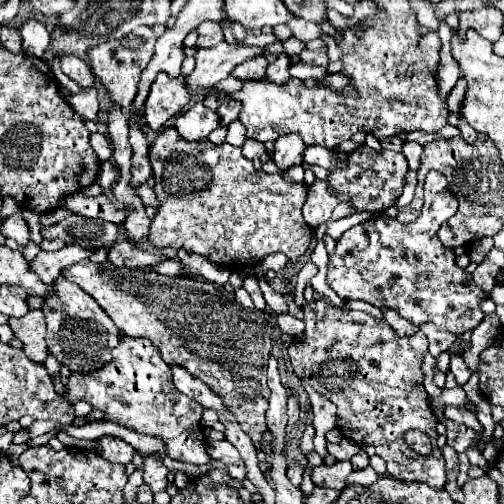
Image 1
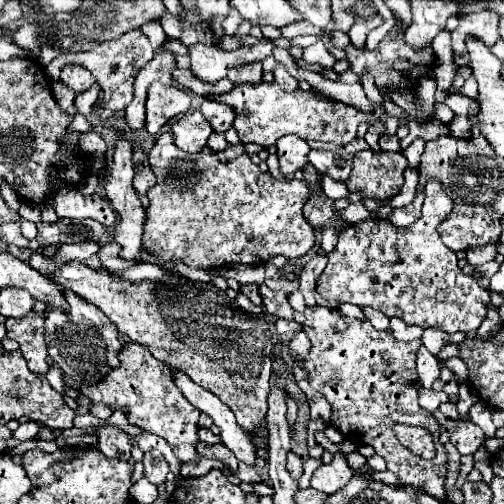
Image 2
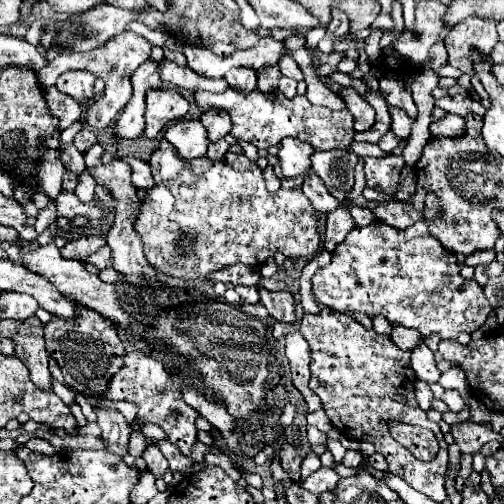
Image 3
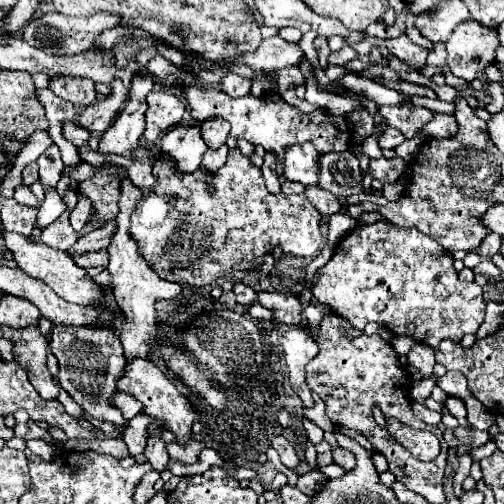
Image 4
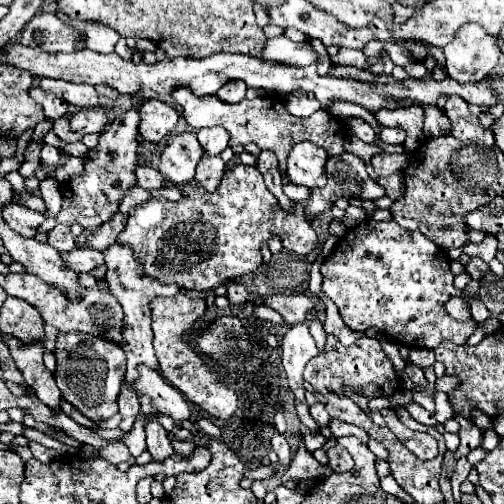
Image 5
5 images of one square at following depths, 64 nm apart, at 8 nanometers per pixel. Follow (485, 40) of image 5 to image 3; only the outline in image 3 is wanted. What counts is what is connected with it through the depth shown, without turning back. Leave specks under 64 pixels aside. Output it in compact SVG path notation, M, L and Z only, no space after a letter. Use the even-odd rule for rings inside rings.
M470 16L456 24L450 34L444 38L446 50L448 50L448 64L452 66L461 66L461 70L474 74L473 60L471 56L472 48L478 52L490 54L490 50L496 46L498 34L496 34L496 22Z

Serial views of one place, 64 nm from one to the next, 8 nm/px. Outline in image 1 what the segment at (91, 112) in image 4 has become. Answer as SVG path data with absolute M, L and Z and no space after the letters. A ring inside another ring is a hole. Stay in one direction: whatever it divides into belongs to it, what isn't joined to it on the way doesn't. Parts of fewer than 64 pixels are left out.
M140 26L140 28L132 30L128 36L98 44L88 52L94 74L100 78L100 82L104 84L104 88L108 90L112 100L116 100L116 104L130 108L130 104L138 92L140 74L148 66L148 62L154 54L154 46L156 46L156 34L154 34L152 26Z

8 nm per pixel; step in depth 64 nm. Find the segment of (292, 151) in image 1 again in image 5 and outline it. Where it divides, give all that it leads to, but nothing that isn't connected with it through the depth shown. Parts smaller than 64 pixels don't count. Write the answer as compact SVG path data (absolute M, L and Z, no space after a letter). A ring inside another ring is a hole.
M300 142L288 154L286 178L292 184L302 184L306 188L324 186L324 160L328 160L328 154L322 148L316 148L312 142Z

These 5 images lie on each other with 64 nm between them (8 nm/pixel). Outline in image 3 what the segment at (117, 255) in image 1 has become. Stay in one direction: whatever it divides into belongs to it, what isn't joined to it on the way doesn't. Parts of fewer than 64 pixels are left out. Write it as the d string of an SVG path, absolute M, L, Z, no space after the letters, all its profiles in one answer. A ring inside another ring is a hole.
M102 246L96 254L92 254L90 258L86 258L86 260L82 260L82 262L92 262L92 264L96 264L100 270L104 270L104 268L110 268L112 266L112 254L110 254L112 250L108 248L108 246Z

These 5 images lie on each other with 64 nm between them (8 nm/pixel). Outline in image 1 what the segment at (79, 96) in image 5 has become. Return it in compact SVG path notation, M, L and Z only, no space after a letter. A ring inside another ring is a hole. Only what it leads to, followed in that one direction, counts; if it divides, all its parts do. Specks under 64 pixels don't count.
M62 54L60 60L62 60L62 72L66 76L70 76L72 80L76 80L80 86L90 88L94 84L94 74L82 58L78 58L74 54Z

